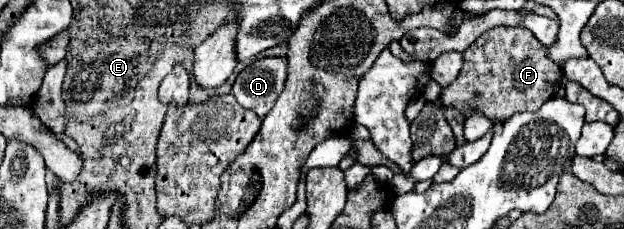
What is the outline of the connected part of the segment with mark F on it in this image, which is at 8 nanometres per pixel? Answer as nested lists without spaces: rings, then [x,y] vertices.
[[[499,26],[487,30],[463,52],[463,58],[465,58],[465,62],[463,62],[463,68],[461,68],[457,80],[441,92],[443,106],[453,106],[461,114],[465,114],[465,112],[469,112],[469,108],[473,108],[473,112],[479,112],[479,114],[487,116],[489,120],[501,120],[501,124],[505,120],[509,120],[509,116],[513,116],[515,112],[541,108],[541,104],[545,100],[553,98],[553,88],[561,78],[561,68],[547,56],[547,46],[543,46],[533,36],[533,32],[529,32],[528,29],[521,26]]]

